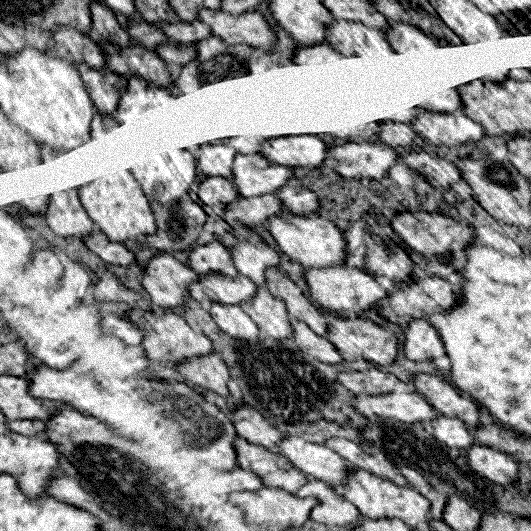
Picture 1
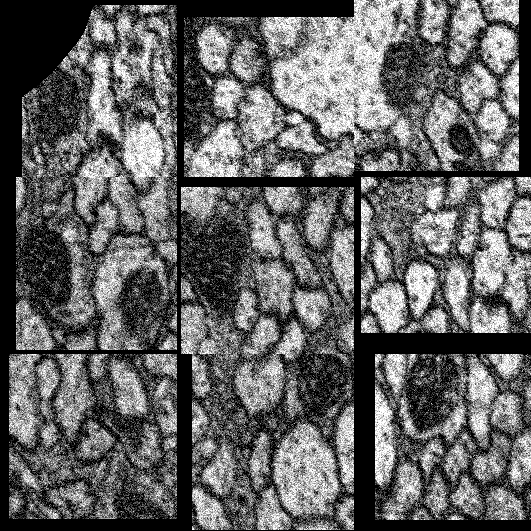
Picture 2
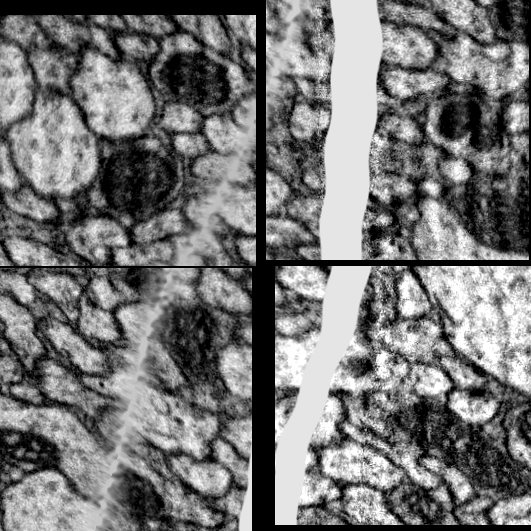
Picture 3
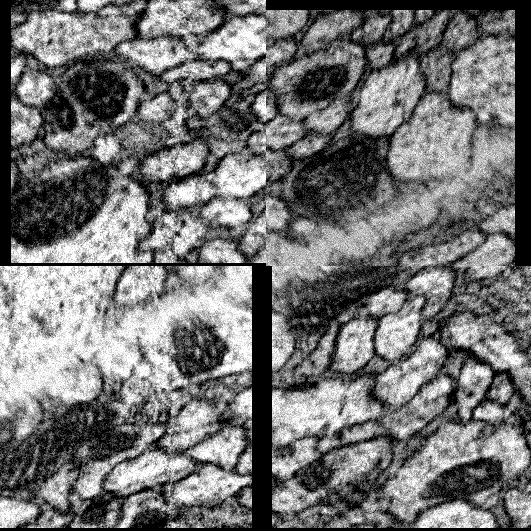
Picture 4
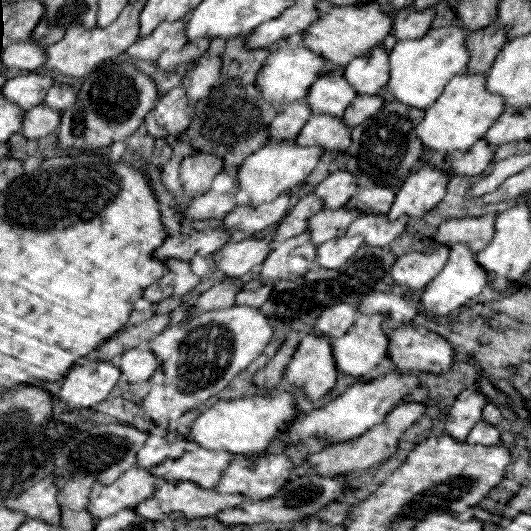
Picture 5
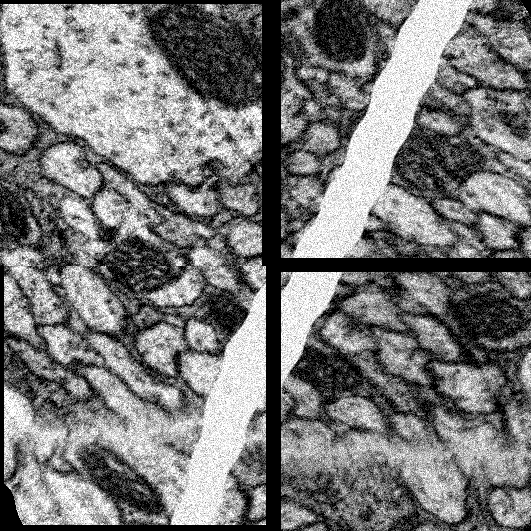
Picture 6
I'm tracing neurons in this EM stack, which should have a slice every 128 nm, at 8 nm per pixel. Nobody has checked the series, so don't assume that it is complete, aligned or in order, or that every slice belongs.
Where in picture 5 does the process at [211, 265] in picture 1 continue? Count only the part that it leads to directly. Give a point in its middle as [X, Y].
[381, 200]

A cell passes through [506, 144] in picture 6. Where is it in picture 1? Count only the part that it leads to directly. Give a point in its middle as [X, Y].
[356, 40]

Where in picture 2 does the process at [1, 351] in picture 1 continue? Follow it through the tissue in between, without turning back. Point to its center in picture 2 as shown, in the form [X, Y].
[93, 442]

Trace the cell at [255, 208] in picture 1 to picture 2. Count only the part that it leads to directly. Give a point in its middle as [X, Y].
[349, 338]

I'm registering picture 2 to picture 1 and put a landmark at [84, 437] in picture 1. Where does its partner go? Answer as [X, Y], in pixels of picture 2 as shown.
[68, 331]

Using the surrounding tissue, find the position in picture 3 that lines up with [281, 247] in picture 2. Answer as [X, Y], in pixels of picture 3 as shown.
[234, 281]

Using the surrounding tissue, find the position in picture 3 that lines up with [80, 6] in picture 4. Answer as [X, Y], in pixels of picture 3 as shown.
[473, 27]

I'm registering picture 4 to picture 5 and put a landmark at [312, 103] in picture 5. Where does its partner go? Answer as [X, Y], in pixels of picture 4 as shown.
[281, 126]

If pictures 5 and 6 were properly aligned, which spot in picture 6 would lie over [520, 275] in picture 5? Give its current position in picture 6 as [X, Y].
[452, 516]

